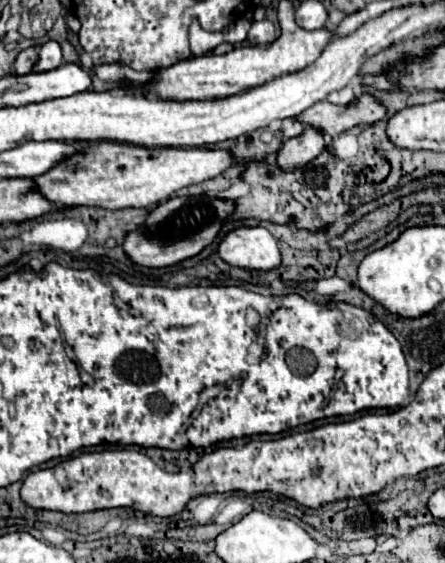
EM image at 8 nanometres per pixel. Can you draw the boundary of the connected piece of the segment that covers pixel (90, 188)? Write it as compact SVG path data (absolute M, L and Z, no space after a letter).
M97 142L83 146L85 154L75 154L53 166L53 170L43 176L33 178L41 194L51 202L57 202L61 208L151 208L165 202L173 192L185 186L221 176L235 162L235 156L221 148L145 148L123 142Z

